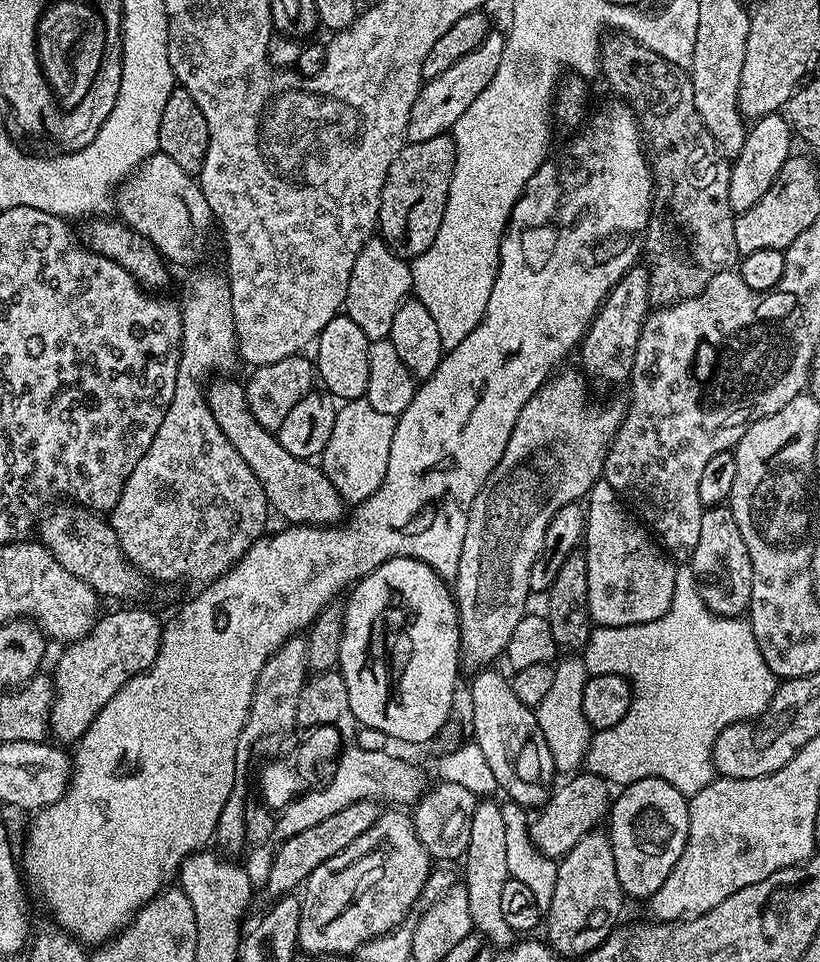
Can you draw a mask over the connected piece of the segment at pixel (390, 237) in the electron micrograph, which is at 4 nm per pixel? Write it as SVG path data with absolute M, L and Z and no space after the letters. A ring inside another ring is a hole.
M445 134L426 142L405 143L398 158L390 162L390 174L382 186L378 236L398 258L411 262L430 250L430 242L438 238L455 161L456 147L451 135Z

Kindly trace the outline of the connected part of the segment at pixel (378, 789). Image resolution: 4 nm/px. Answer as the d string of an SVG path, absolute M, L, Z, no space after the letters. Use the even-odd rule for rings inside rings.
M355 744L345 747L337 760L333 776L323 785L323 788L314 789L296 797L281 810L278 816L280 818L274 826L278 839L285 840L294 834L301 833L302 830L310 829L339 810L344 810L354 802L362 800L374 800L382 804L388 802L390 804L387 805L390 806L415 805L427 791L426 776L422 769L390 753L391 751L388 750L378 752L362 750Z

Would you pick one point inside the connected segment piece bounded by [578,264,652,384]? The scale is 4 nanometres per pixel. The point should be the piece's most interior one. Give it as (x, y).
(608, 347)

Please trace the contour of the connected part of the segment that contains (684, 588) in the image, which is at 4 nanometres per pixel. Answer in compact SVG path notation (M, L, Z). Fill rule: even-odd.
M688 566L677 567L676 577L674 578L674 598L670 602L670 610L666 610L666 614L662 614L662 618L658 618L654 622L635 624L634 626L600 627L600 654L610 654L612 658L616 658L616 670L632 670L632 677L628 679L629 684L632 685L632 701L630 702L632 752L628 752L626 778L634 778L634 782L638 782L642 778L662 778L666 782L670 782L670 786L674 786L680 793L689 798L699 794L714 779L712 747L718 738L718 734L722 730L726 730L726 726L751 722L757 716L761 716L763 712L768 711L778 687L778 678L772 673L770 666L766 666L766 658L762 658L762 654L758 650L752 625L748 623L747 619L735 616L716 616L710 611L698 594L696 580L692 577L691 567Z

